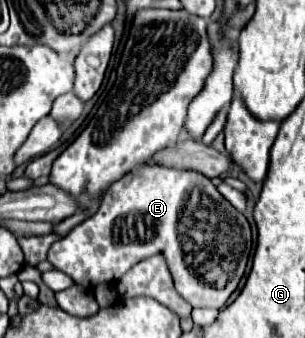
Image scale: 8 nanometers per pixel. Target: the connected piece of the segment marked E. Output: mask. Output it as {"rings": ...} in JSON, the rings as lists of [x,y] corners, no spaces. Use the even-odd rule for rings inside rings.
{"rings":[[[148,165],[148,167],[136,167],[130,173],[126,173],[122,179],[112,183],[102,197],[100,209],[92,217],[76,225],[66,237],[52,243],[48,251],[48,261],[52,263],[52,267],[70,275],[74,283],[86,289],[94,289],[102,283],[118,281],[138,261],[150,255],[162,253],[174,277],[176,291],[192,307],[220,309],[220,307],[226,307],[228,297],[236,291],[240,279],[244,277],[250,251],[252,251],[250,223],[234,207],[230,211],[230,203],[216,191],[210,179],[194,171],[182,173],[182,171],[174,171],[174,169],[166,169],[158,165]],[[214,203],[220,205],[220,217],[224,219],[212,221],[210,215],[218,215],[212,209]]]}

